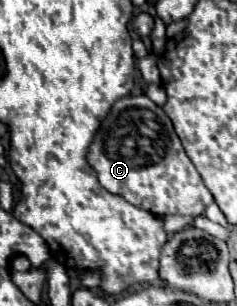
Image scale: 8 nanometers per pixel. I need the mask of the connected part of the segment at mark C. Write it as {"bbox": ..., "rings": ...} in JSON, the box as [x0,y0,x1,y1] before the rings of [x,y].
{"bbox":[87,94,213,216],"rings":[[[145,94],[125,96],[113,104],[93,138],[87,160],[97,172],[101,186],[157,216],[201,214],[213,202],[211,192],[187,158],[169,116]]]}

